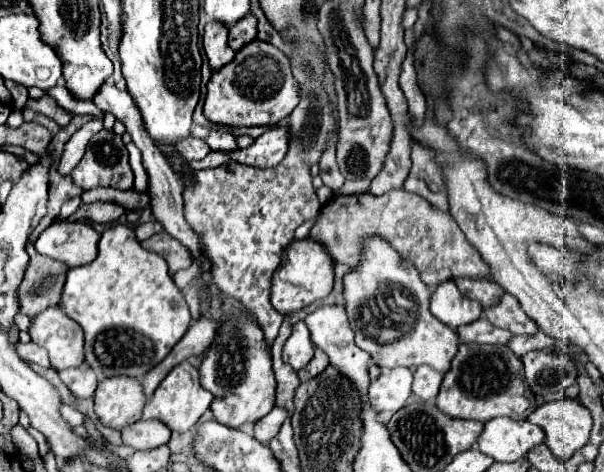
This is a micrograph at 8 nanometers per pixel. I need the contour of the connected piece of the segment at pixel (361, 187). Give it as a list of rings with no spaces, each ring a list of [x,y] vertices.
[[[367,179],[345,181],[345,185],[343,185],[339,191],[335,191],[335,195],[337,195],[337,193],[341,193],[341,195],[345,195],[345,193],[363,193],[363,191],[367,191],[367,189],[369,189],[369,181],[367,181]]]

